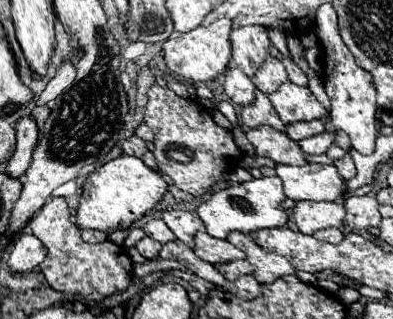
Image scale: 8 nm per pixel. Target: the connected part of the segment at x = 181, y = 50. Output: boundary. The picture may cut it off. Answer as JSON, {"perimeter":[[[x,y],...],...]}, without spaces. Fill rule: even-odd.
{"perimeter":[[[218,19],[210,25],[202,25],[194,31],[182,33],[176,39],[166,39],[164,41],[164,59],[168,63],[168,69],[174,71],[176,75],[182,75],[192,81],[210,81],[216,79],[220,73],[226,71],[228,61],[230,61],[230,31],[232,31],[232,21],[230,19]]]}

